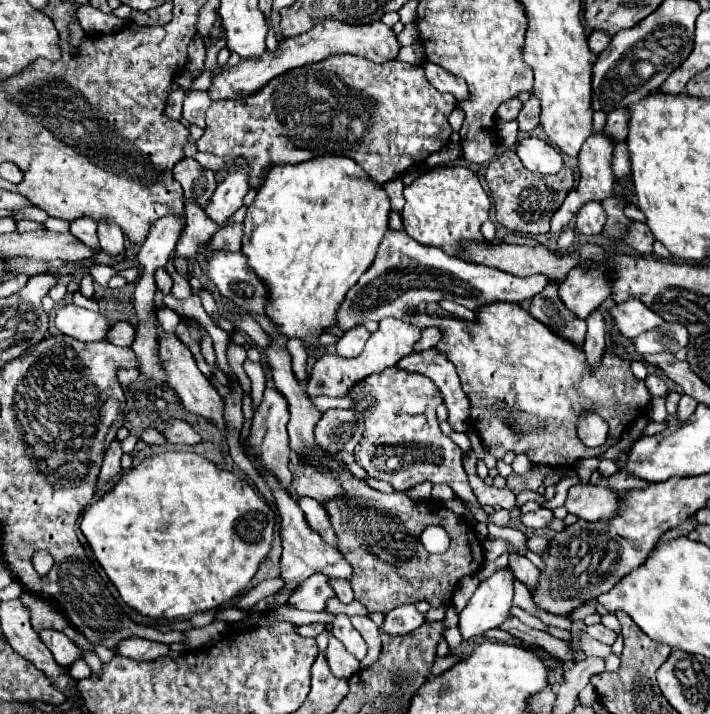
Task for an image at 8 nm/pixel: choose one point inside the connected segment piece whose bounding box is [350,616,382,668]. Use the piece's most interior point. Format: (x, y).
(369, 630)

